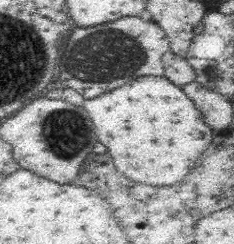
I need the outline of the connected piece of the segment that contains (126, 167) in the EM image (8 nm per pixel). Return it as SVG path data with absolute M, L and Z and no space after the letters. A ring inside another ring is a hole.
M164 76L136 78L132 84L86 100L84 110L94 124L92 132L98 134L93 138L100 138L108 148L116 168L145 185L172 186L182 180L200 156L200 150L192 150L192 144L186 142L198 142L204 152L214 134L184 90Z

